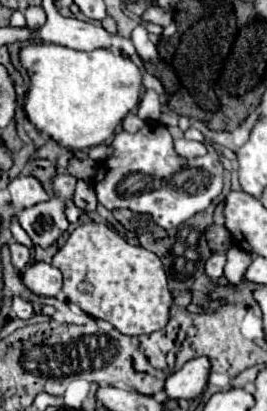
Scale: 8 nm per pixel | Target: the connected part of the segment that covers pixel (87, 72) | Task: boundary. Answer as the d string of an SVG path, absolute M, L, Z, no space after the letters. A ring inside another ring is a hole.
M32 42L20 50L20 62L30 76L28 94L24 102L26 118L38 132L46 132L62 148L78 150L78 148L92 148L106 142L114 134L122 118L128 112L132 112L140 102L142 74L138 66L124 54L114 54L112 50L104 50L104 48L92 52L78 52L58 44Z

